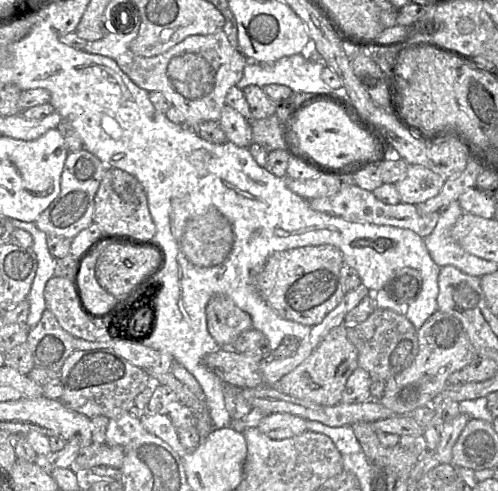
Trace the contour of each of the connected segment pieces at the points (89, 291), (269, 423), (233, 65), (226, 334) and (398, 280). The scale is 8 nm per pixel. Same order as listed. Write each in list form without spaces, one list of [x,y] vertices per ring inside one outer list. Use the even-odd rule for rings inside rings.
[[[88,257],[82,263],[77,282],[81,301],[89,312],[89,317],[96,314],[103,316],[119,303],[113,295],[105,291],[97,282],[95,274],[93,274],[92,257]]]
[[[289,413],[267,414],[257,428],[273,440],[292,438],[307,431],[306,420]]]
[[[138,20],[129,26],[123,25],[120,32],[108,33],[100,40],[87,42],[84,51],[113,59],[137,86],[148,92],[161,92],[172,107],[184,116],[188,125],[219,120],[228,91],[241,80],[248,63],[246,56],[231,45],[223,31],[189,36],[167,52],[154,57],[137,56],[130,49],[139,32]]]
[[[214,295],[206,306],[207,328],[219,347],[231,344],[240,334],[253,328],[248,313],[238,308],[230,298],[224,295]]]
[[[405,267],[394,273],[384,286],[389,295],[398,302],[408,301],[401,306],[406,308],[416,300],[422,285],[422,278],[416,269]]]

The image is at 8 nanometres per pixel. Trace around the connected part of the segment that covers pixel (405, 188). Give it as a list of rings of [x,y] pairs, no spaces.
[[[408,165],[405,176],[395,183],[402,203],[417,205],[435,197],[445,178],[429,166]]]

